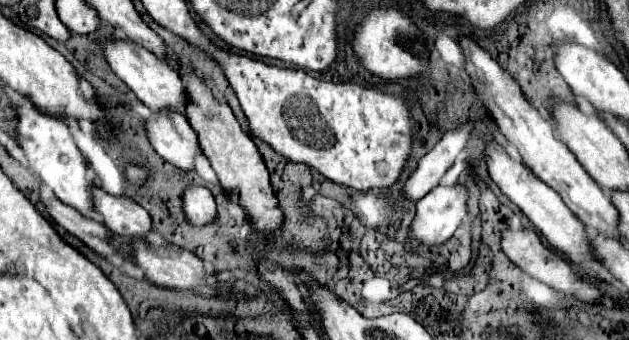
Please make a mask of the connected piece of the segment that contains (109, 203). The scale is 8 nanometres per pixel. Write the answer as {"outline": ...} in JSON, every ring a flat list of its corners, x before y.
{"outline":[[101,188,91,190,93,212,97,212,103,224,113,230,117,236,133,238,133,236,147,236,151,230,151,216,145,208,133,202,127,196,111,196]]}

